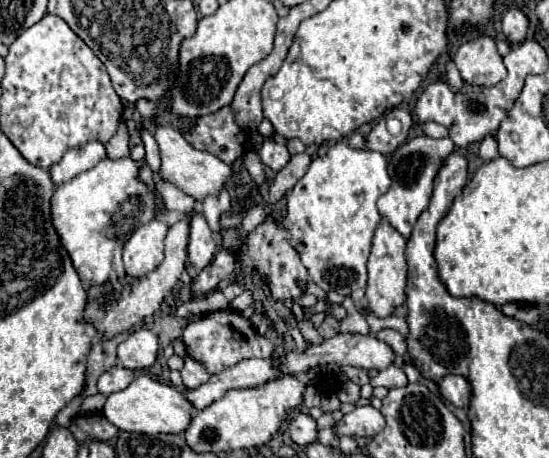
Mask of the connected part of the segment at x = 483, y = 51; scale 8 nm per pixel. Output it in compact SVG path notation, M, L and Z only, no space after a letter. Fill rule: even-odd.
M491 37L469 39L457 49L455 65L463 77L463 81L479 87L497 85L505 75L503 57L499 55L495 41Z

